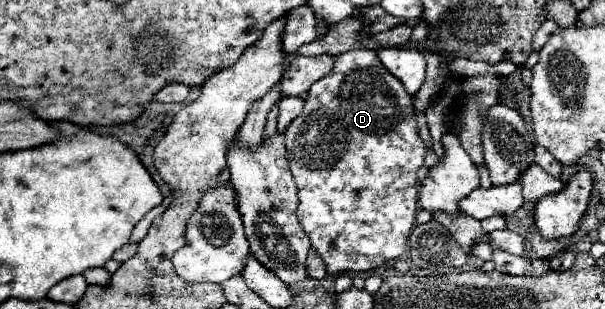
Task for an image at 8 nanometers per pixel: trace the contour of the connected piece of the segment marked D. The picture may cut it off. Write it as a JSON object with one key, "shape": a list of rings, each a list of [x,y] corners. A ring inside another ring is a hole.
{"shape":[[[350,50],[338,54],[334,70],[314,82],[308,90],[304,112],[284,134],[290,172],[300,196],[296,216],[312,246],[322,256],[330,276],[338,276],[340,272],[370,272],[386,262],[400,260],[406,250],[418,208],[416,172],[426,156],[412,104],[412,96],[382,66],[374,50]]]}

